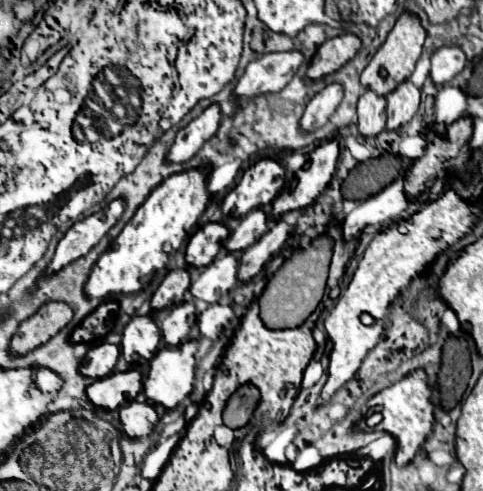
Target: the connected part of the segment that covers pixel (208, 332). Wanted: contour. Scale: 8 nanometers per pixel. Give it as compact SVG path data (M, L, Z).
M210 305L204 313L200 313L198 317L198 329L200 335L206 339L218 339L222 335L222 331L226 329L226 325L232 319L232 307L228 305Z

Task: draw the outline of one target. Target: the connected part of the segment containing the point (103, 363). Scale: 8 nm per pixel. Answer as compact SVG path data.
M104 341L96 343L96 347L90 345L86 357L80 363L80 375L88 379L102 379L114 371L118 357L120 357L120 351L116 345L110 345Z

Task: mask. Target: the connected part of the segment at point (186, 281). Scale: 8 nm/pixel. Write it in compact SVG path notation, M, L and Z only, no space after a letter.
M186 269L180 271L170 271L162 285L156 289L156 293L150 299L152 311L162 311L170 305L178 305L184 299L184 293L190 287L190 275Z

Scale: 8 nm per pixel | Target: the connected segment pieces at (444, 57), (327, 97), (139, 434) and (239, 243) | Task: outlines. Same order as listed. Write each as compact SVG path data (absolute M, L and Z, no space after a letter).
M442 47L430 59L432 59L430 77L438 87L454 79L466 65L466 57L460 47Z
M336 83L326 85L306 105L304 115L300 119L300 129L304 133L320 129L330 119L330 115L336 111L336 107L338 107L340 101L342 101L342 85L336 85Z
M132 401L130 405L120 409L120 423L124 429L124 435L130 439L144 439L154 431L154 425L158 421L156 409L148 403Z
M260 209L250 211L246 217L240 219L240 225L232 231L226 243L226 251L236 253L236 251L248 249L252 243L256 243L266 233L266 227L268 227L266 213Z

